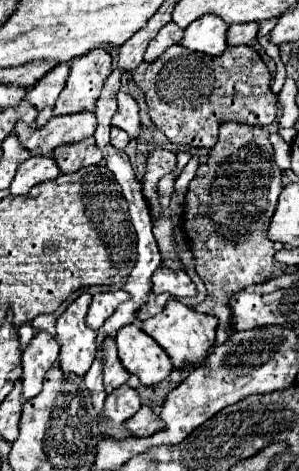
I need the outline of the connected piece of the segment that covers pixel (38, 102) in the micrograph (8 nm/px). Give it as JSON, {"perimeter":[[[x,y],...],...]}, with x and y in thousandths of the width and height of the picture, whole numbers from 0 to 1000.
{"perimeter":[[[201,134],[140,172],[127,172],[127,180],[94,189],[87,214],[100,214],[127,231],[120,270],[147,270],[161,261],[161,253],[174,248],[181,219],[187,219],[201,193],[214,189],[214,180],[221,180],[227,155],[234,155],[234,142],[221,134]]]}

